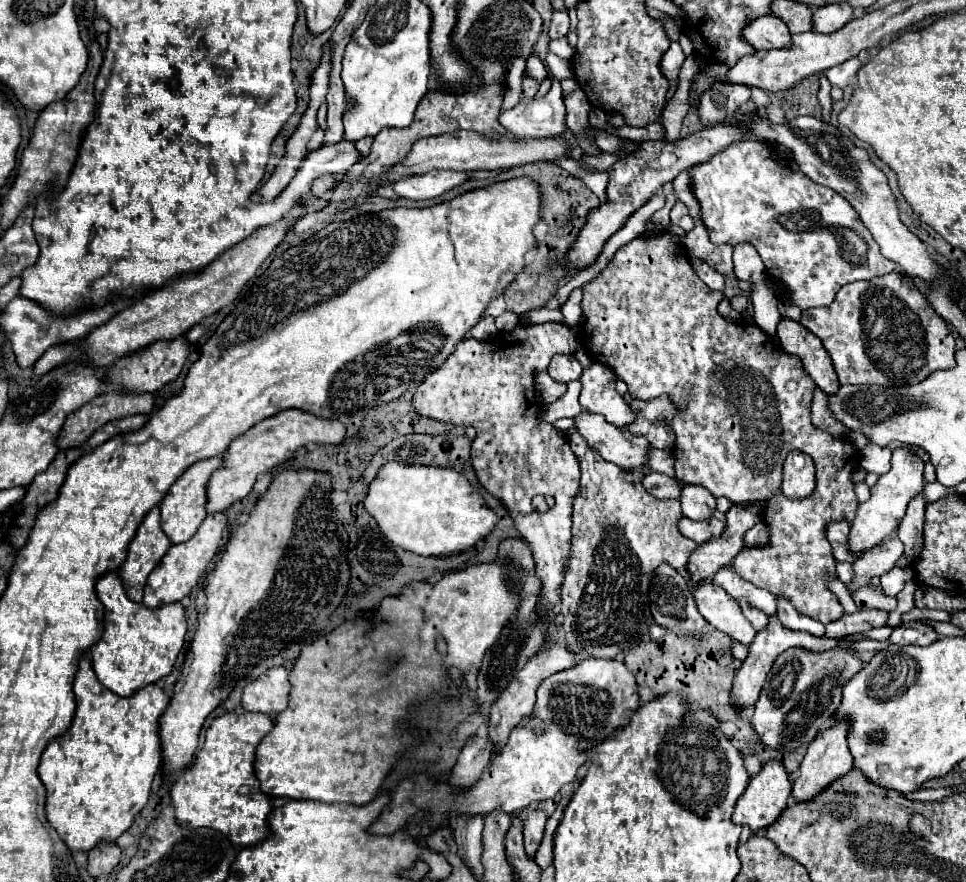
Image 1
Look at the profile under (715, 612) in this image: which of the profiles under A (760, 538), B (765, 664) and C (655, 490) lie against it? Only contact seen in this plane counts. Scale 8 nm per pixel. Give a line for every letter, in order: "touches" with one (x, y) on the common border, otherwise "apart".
A: apart
B: touches (752, 639)
C: apart

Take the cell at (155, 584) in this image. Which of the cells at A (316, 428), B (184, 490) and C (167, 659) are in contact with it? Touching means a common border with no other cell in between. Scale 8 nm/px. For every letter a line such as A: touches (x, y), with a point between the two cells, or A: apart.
A: touches (214, 512)
B: touches (193, 535)
C: touches (160, 606)

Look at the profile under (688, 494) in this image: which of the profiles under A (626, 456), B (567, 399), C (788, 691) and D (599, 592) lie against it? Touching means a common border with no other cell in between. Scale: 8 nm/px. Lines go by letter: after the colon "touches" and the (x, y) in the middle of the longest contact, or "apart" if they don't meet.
A: apart
B: apart
C: apart
D: touches (680, 508)

